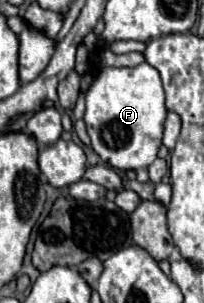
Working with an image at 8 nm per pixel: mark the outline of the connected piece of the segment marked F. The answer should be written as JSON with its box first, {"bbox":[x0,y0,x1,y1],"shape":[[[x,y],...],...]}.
{"bbox":[85,63,165,169],"shape":[[[149,63],[137,67],[103,67],[87,91],[85,125],[95,153],[113,169],[145,169],[157,159],[165,121],[165,93],[157,69]]]}

